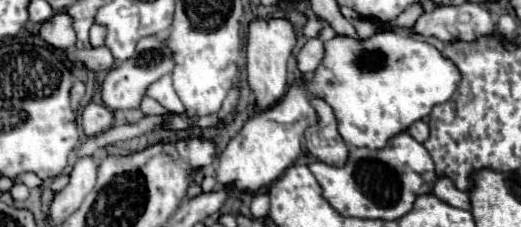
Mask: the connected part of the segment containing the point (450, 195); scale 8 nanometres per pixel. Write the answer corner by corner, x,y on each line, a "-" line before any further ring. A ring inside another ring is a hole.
445,176
437,178
435,188
433,188
433,194
435,194
439,200
443,200
443,202
455,206
455,208
469,210
469,196
467,196
467,192
457,190
457,188
453,186
453,180
451,180
451,178
445,178

